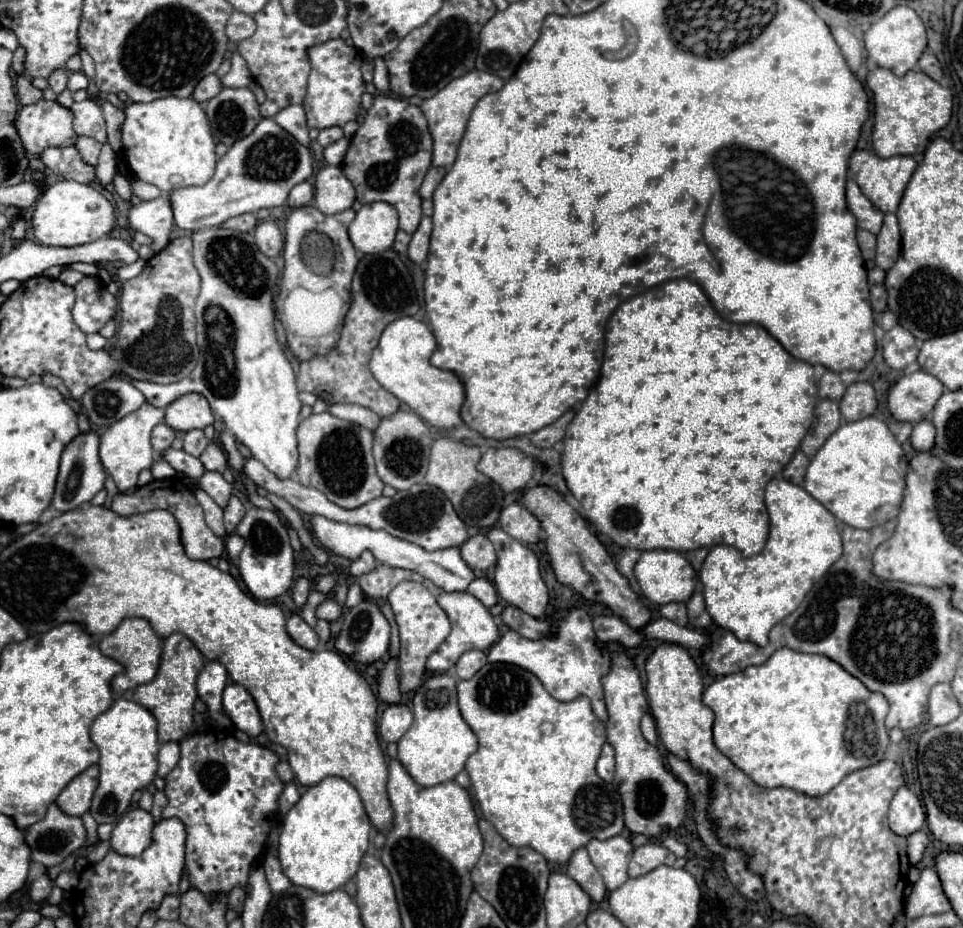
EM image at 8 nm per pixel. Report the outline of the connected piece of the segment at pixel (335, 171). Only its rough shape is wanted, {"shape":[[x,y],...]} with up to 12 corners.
{"shape":[[325,165],[315,175],[315,207],[341,213],[355,189],[341,167]]}

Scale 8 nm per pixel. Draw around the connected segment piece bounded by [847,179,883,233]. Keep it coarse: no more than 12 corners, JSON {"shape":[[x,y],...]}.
{"shape":[[847,181],[847,207],[859,229],[879,233],[883,213]]}

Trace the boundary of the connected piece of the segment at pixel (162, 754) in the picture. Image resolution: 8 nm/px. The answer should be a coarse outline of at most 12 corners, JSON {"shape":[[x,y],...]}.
{"shape":[[163,743],[157,775],[165,777],[179,761],[179,745]]}

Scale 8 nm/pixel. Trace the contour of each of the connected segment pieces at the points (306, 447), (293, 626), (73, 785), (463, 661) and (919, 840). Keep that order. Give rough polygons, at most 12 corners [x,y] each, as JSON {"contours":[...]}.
{"contours":[[[313,413],[297,479],[355,509],[381,497],[373,431]],[[299,617],[287,619],[289,637],[305,647],[315,649],[317,633]],[[97,765],[77,775],[55,803],[67,815],[87,813]],[[467,651],[455,665],[459,679],[471,679],[487,663],[485,651]],[[923,831],[907,837],[911,865],[921,861],[927,837]]]}

